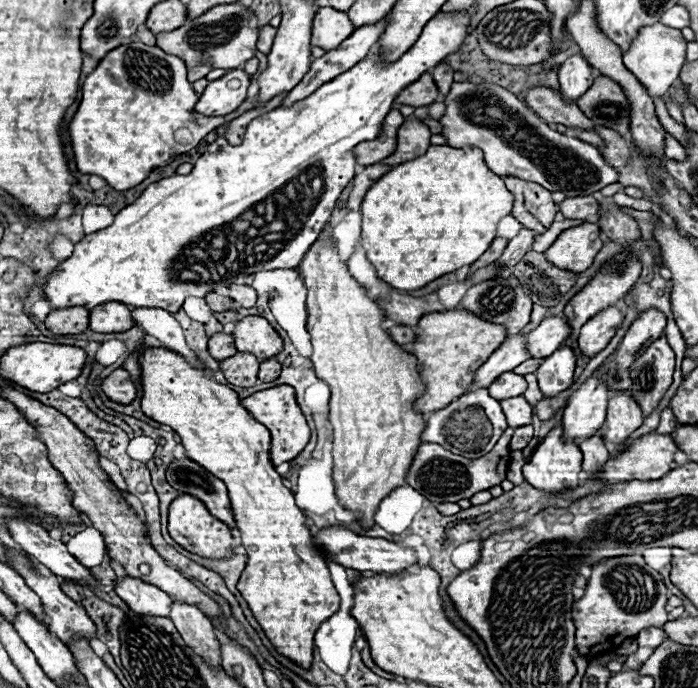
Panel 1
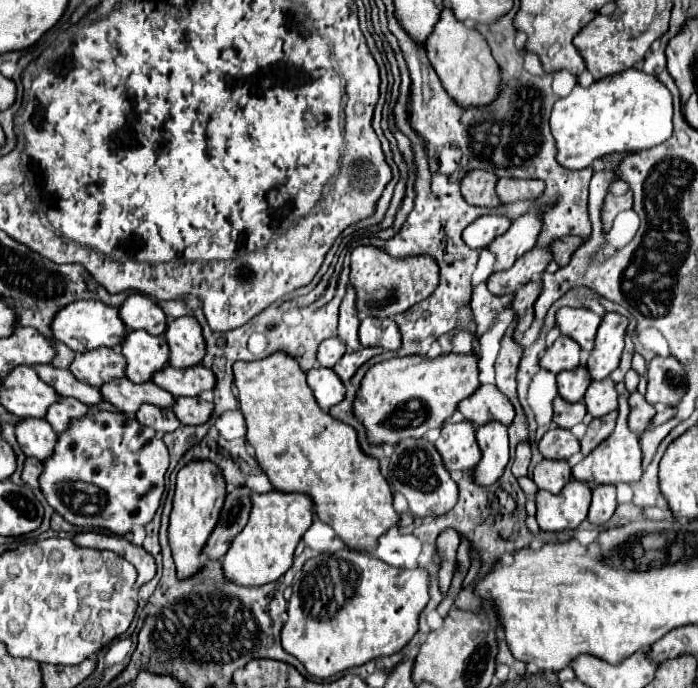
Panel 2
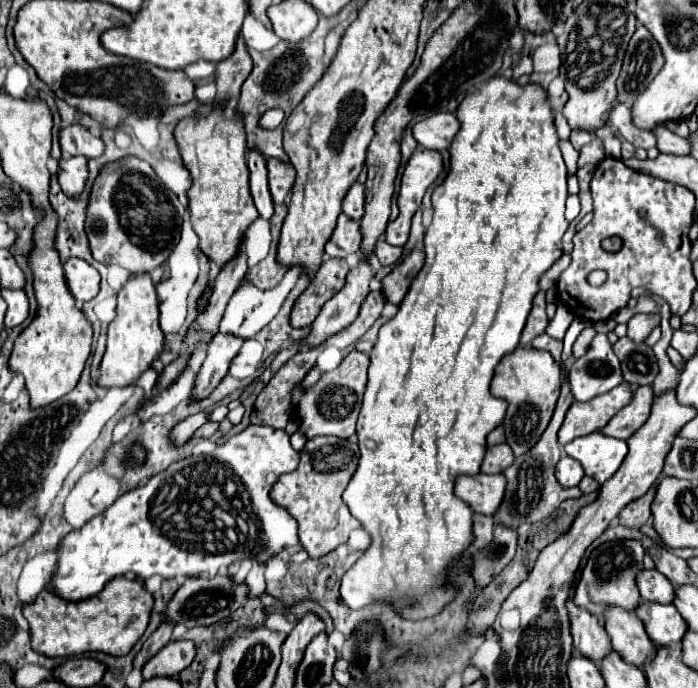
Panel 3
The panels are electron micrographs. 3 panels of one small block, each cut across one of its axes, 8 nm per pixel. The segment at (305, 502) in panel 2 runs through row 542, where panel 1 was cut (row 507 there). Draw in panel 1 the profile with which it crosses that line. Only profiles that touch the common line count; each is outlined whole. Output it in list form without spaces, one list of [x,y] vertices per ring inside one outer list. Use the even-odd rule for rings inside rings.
[[[150,346],[138,354],[138,364],[142,370],[142,412],[160,424],[168,424],[180,436],[186,456],[204,466],[228,488],[236,528],[240,530],[242,542],[248,548],[248,562],[238,582],[240,594],[248,602],[254,618],[266,632],[268,640],[276,646],[276,650],[308,670],[312,666],[314,634],[318,626],[338,610],[340,598],[330,580],[326,558],[320,554],[320,550],[316,550],[316,546],[312,544],[312,534],[304,526],[306,516],[296,506],[294,494],[282,484],[280,474],[274,472],[274,464],[270,462],[270,432],[266,430],[266,426],[256,422],[246,408],[240,406],[240,398],[234,390],[214,380],[212,370],[198,370],[188,364],[184,356],[166,348]]]

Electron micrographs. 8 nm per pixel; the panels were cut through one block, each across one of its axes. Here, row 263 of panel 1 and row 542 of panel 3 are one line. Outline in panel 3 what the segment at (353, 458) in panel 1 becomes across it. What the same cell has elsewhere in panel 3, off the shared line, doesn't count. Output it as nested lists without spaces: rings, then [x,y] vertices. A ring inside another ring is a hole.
[[[316,436],[304,444],[298,468],[290,474],[282,474],[282,478],[278,478],[278,482],[272,486],[272,500],[284,506],[296,518],[300,544],[310,554],[310,558],[320,558],[332,552],[336,546],[348,540],[348,534],[354,528],[360,526],[360,522],[348,512],[348,506],[340,498],[356,470],[358,458],[360,452],[356,436],[348,440],[336,436]]]

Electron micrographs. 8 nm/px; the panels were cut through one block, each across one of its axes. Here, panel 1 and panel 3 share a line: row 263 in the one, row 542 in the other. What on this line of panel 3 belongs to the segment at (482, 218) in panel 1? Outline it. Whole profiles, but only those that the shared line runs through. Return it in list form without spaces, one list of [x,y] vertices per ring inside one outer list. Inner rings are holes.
[[[492,78],[488,84],[484,84],[478,92],[468,94],[462,104],[456,110],[456,116],[460,120],[460,132],[452,140],[450,146],[450,172],[444,178],[440,186],[432,192],[432,208],[434,216],[424,236],[424,266],[420,274],[416,274],[414,282],[410,284],[410,290],[406,292],[402,304],[398,306],[398,314],[388,320],[378,334],[378,342],[374,344],[370,352],[370,368],[368,368],[368,384],[364,392],[362,410],[356,424],[356,436],[358,436],[358,448],[360,448],[360,460],[356,466],[354,476],[350,478],[346,490],[342,492],[342,500],[350,508],[350,514],[358,518],[364,526],[364,530],[370,534],[372,544],[370,548],[358,558],[358,562],[342,576],[340,594],[342,600],[352,608],[360,610],[372,600],[384,600],[388,602],[402,618],[406,620],[422,620],[430,618],[432,614],[442,612],[442,608],[452,602],[458,594],[458,590],[450,584],[450,568],[454,560],[460,560],[462,554],[468,550],[468,546],[474,542],[474,530],[472,530],[472,510],[466,502],[462,502],[454,494],[456,478],[458,476],[476,476],[480,474],[482,458],[486,454],[486,436],[502,424],[506,414],[506,400],[496,398],[490,394],[490,380],[494,376],[494,368],[502,360],[504,354],[514,352],[518,348],[528,312],[532,308],[532,298],[538,292],[538,280],[540,276],[562,256],[562,236],[568,228],[568,220],[564,218],[564,202],[568,198],[568,186],[566,186],[566,164],[562,158],[562,152],[558,148],[558,136],[554,128],[552,110],[546,98],[546,92],[538,84],[526,84],[518,86],[516,82],[508,78]]]

